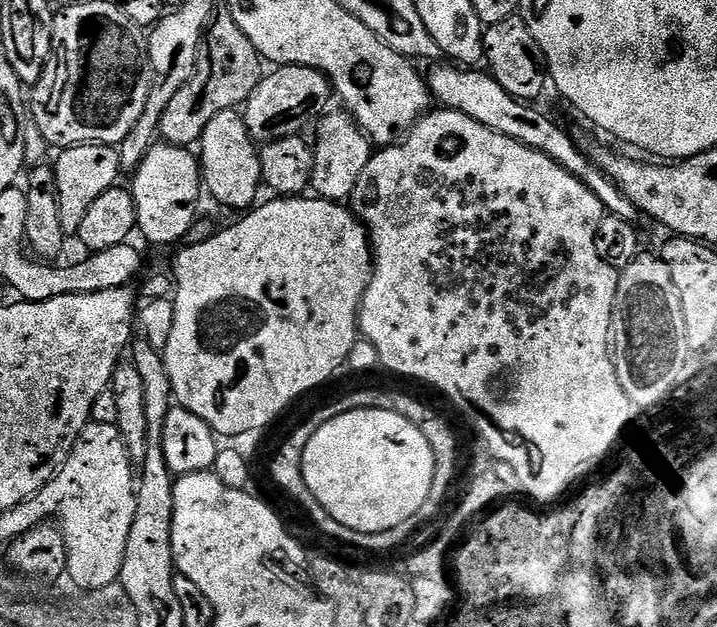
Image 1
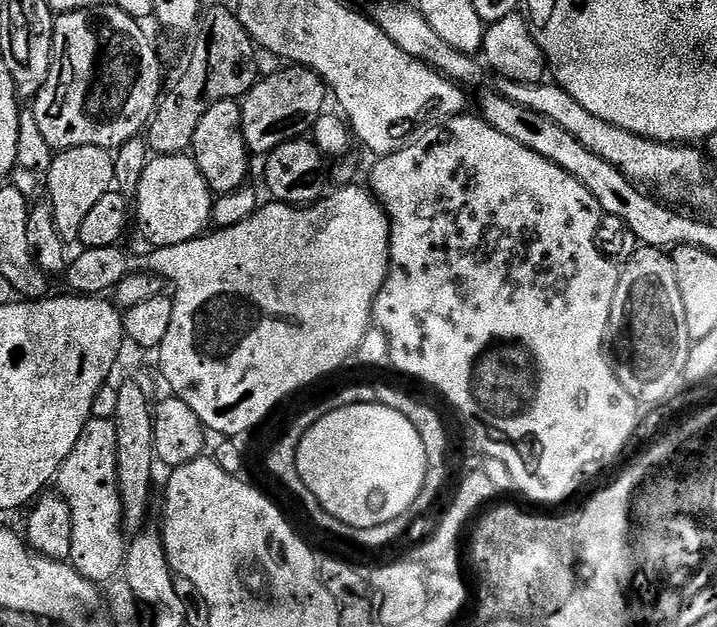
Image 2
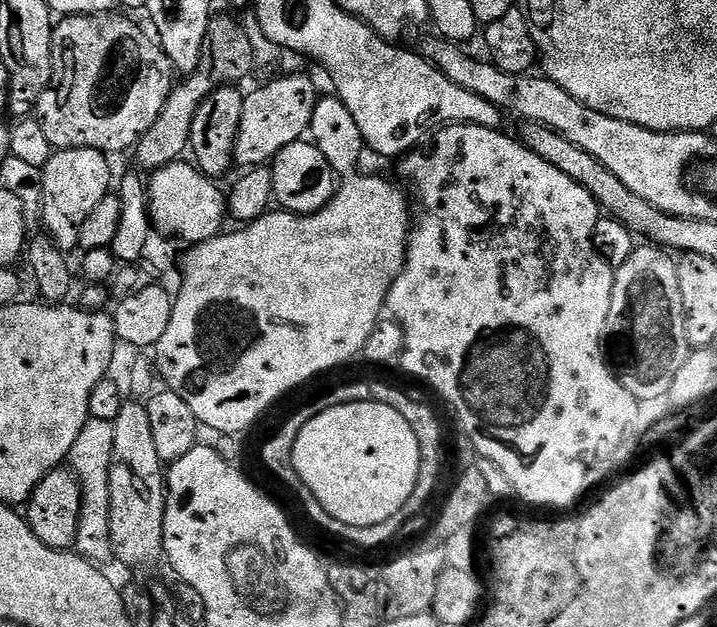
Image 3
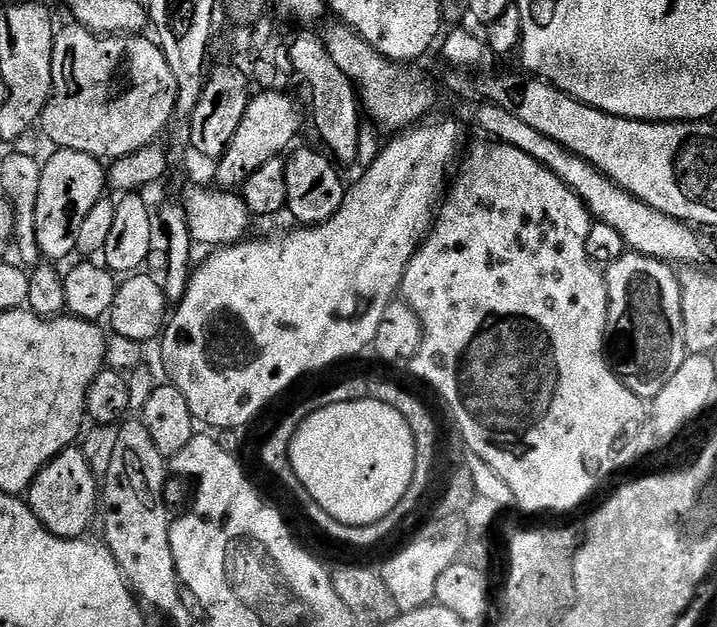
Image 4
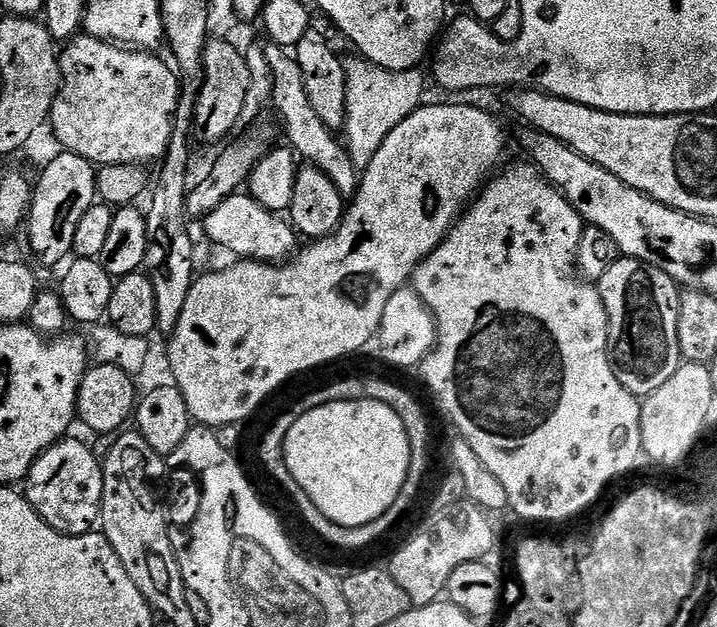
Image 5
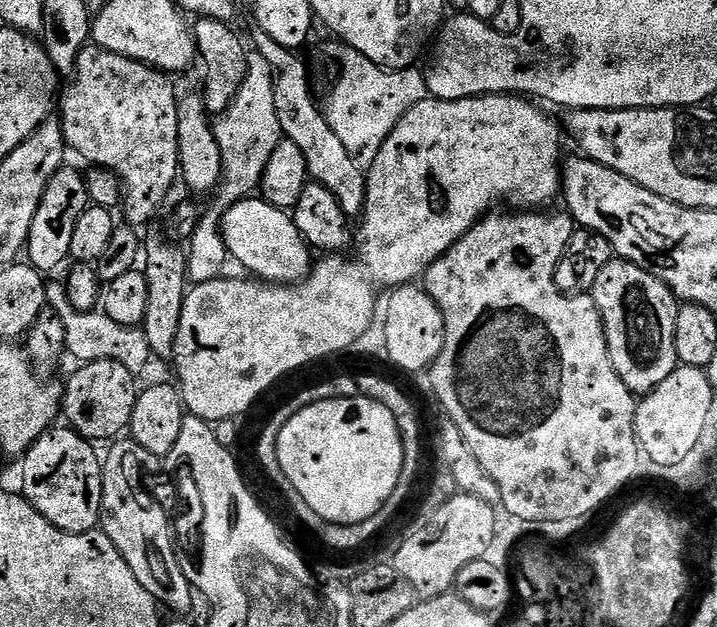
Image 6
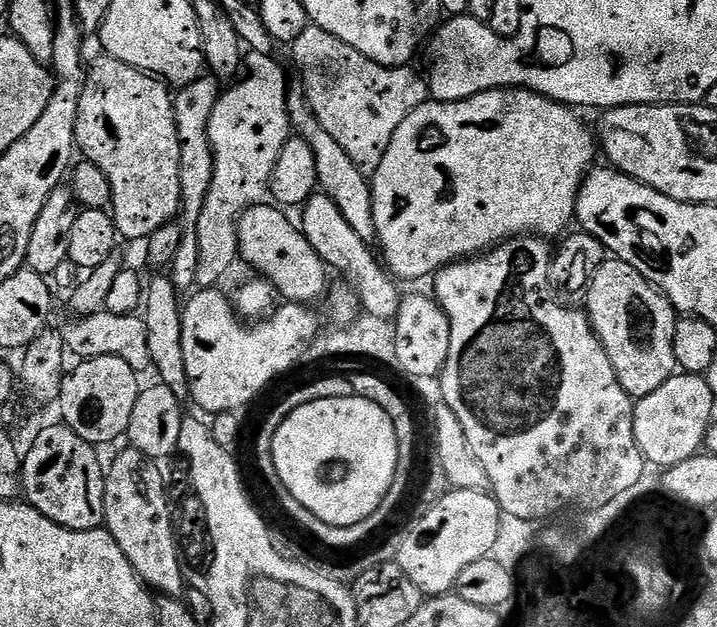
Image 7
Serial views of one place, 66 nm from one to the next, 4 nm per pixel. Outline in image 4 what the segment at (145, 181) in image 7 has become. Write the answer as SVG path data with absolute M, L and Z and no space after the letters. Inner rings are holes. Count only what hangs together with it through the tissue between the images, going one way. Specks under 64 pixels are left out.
M68 22L68 25L57 31L54 50L52 51L52 97L44 108L42 117L42 129L50 139L56 143L57 149L78 150L82 154L90 154L101 162L111 162L121 160L124 156L134 154L142 150L148 144L157 143L161 139L162 133L169 127L172 121L172 111L175 110L176 84L174 73L170 70L170 65L166 60L166 54L161 50L155 39L147 40L144 34L97 34L91 32L89 28L75 22Z

